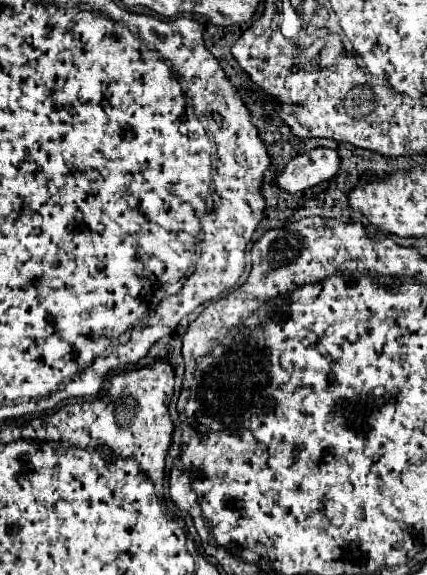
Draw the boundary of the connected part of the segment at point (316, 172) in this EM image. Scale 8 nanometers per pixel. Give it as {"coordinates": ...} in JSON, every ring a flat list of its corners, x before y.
{"coordinates":[[317,148,289,160,285,170,275,176,275,184,289,194,303,192,319,182,331,180,339,170,339,164,341,158,335,150]]}

